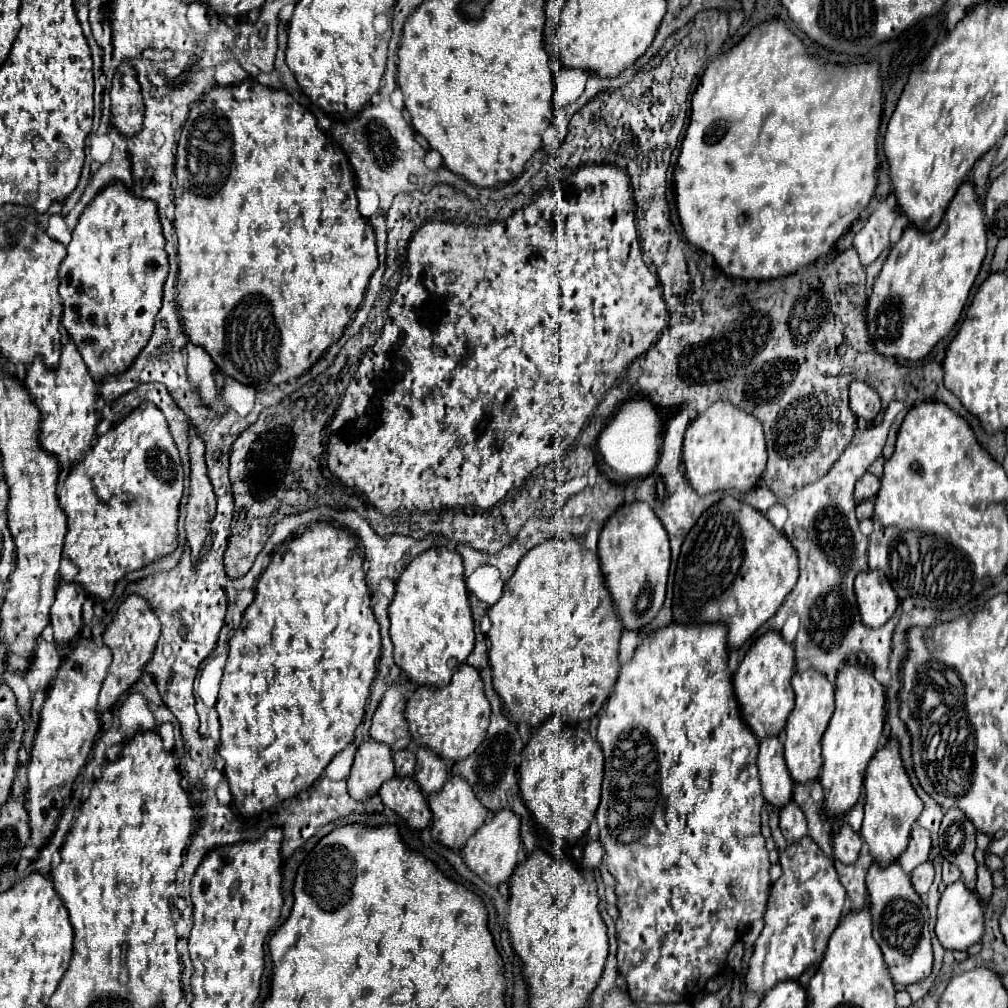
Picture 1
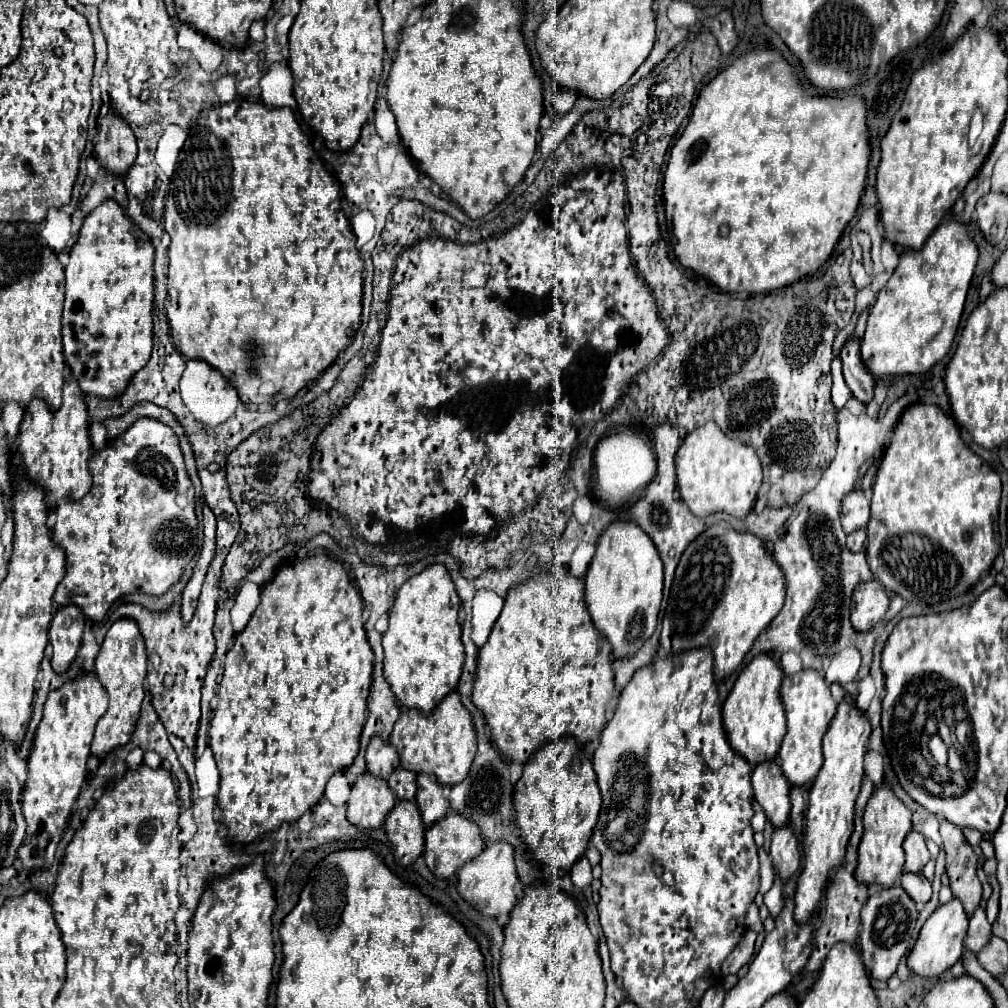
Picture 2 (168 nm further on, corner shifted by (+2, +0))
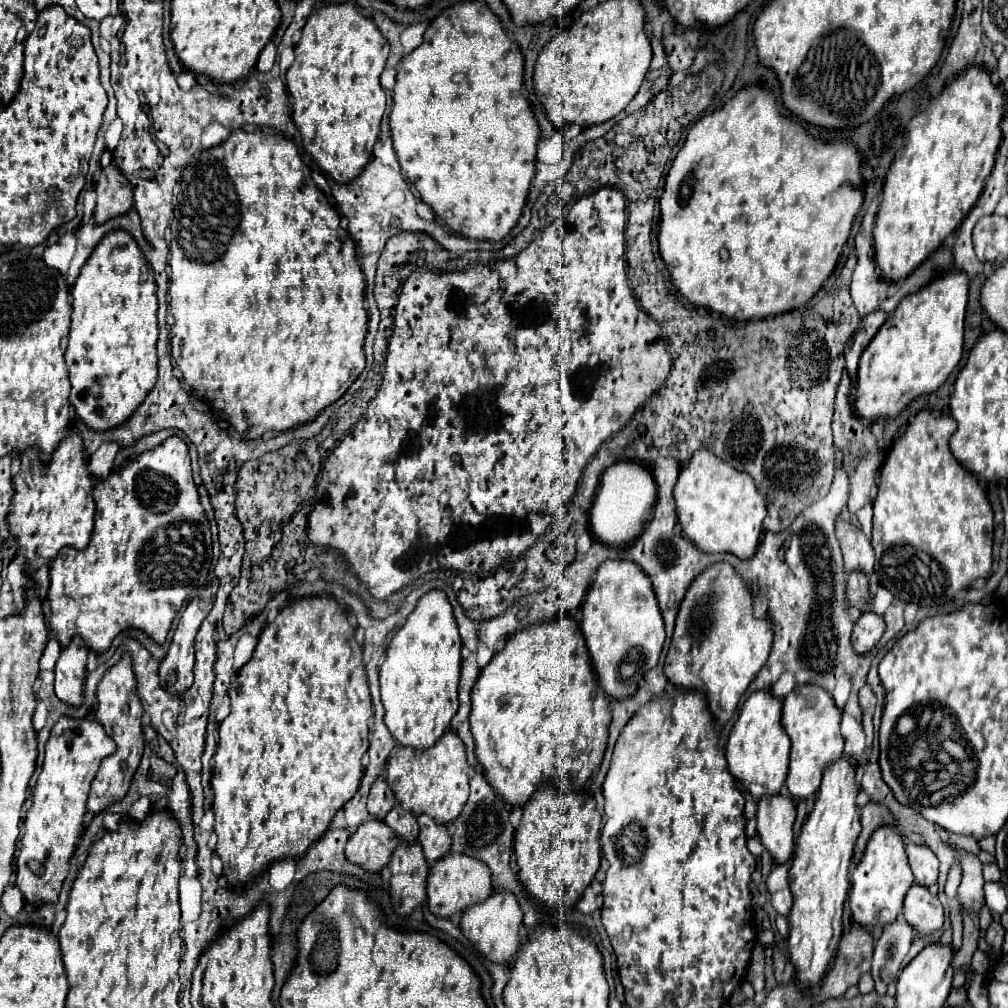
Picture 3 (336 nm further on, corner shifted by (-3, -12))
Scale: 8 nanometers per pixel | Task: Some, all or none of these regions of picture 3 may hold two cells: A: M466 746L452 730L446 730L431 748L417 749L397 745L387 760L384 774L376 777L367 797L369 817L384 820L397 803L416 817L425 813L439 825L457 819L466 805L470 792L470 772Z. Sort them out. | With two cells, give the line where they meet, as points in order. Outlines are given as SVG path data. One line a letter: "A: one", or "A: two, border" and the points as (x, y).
A: two, border (384, 774), (385, 780), (394, 793), (394, 798), (397, 802)

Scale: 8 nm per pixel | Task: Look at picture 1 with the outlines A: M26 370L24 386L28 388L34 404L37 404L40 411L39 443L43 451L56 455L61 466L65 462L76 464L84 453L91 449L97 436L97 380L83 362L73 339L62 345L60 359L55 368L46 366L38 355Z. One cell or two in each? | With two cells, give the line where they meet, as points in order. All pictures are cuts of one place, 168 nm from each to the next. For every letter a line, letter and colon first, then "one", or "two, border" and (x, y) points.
A: one

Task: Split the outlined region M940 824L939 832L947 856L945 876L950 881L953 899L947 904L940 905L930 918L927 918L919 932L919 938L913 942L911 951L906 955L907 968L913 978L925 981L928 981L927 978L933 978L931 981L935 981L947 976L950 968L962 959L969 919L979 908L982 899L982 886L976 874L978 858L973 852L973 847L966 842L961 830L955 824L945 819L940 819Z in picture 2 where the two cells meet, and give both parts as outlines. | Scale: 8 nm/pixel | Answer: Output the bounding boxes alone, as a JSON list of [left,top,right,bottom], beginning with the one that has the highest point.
[[940,819,982,919],[907,898,969,981]]

